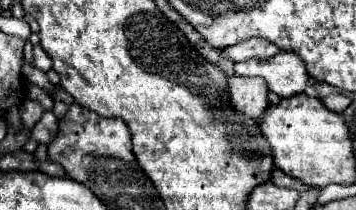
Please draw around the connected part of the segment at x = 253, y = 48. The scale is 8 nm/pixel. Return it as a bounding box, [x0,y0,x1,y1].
[225,38,281,62]

